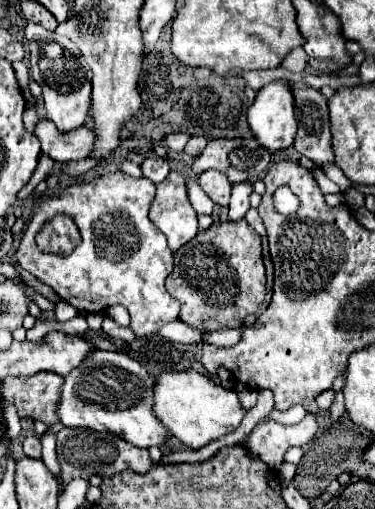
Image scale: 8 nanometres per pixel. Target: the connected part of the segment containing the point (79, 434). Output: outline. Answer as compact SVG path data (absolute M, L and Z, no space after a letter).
M63 428L61 432L57 432L57 460L61 466L63 486L67 486L73 478L89 478L93 474L107 478L127 468L143 474L143 472L149 472L153 466L151 456L145 448L137 448L133 444L127 444L119 436L99 434L89 428Z

